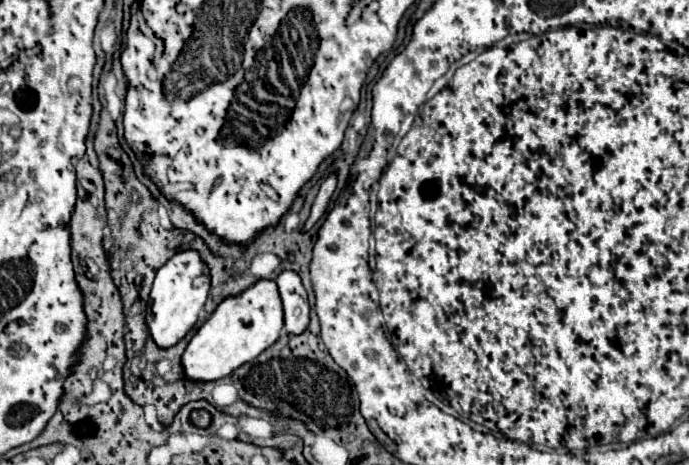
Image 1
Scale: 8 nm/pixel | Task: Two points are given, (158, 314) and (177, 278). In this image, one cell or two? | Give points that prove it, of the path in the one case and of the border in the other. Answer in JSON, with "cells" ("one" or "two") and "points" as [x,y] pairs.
{"cells":"one","points":[[172,303]]}

